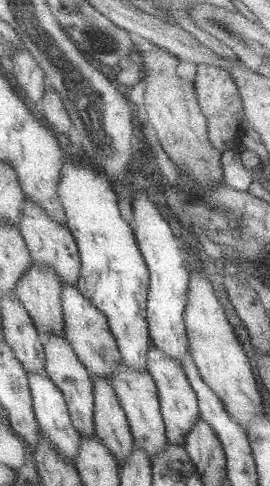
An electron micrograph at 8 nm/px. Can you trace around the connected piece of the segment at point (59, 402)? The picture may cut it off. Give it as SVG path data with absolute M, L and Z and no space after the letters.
M29 375L39 428L60 455L77 463L83 435L74 427L66 396L47 375Z

